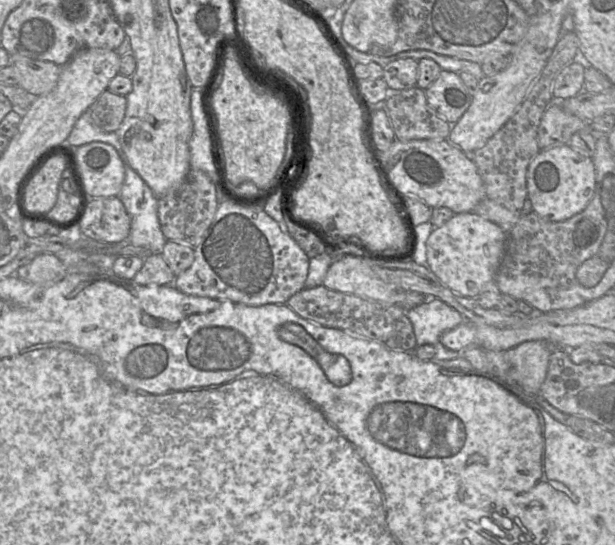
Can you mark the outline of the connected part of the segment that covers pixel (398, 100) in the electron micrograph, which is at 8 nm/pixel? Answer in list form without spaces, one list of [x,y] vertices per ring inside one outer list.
[[[417,86],[401,91],[391,91],[384,103],[378,106],[383,106],[387,111],[397,140],[448,139],[451,124],[428,104],[425,90]]]

